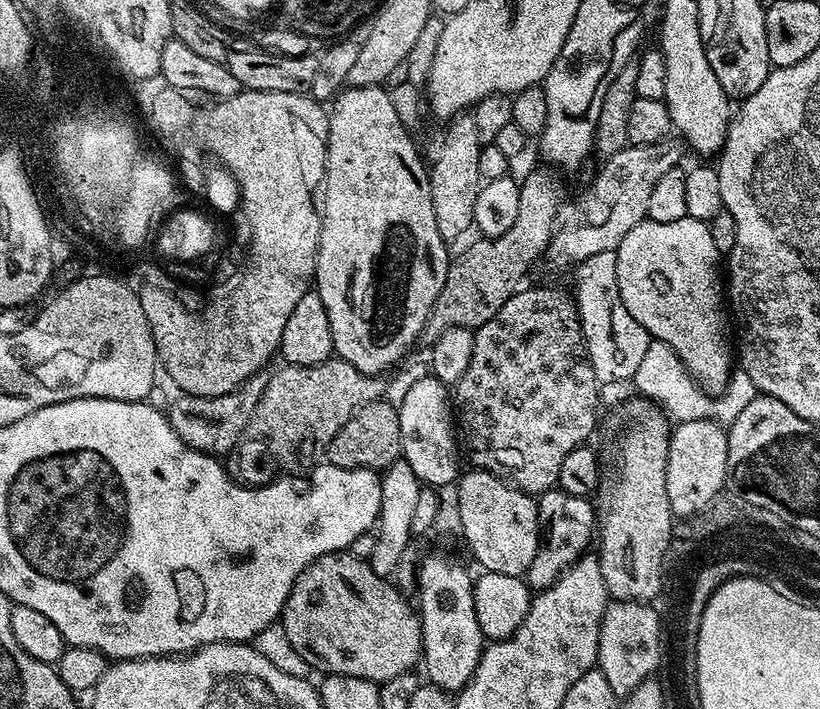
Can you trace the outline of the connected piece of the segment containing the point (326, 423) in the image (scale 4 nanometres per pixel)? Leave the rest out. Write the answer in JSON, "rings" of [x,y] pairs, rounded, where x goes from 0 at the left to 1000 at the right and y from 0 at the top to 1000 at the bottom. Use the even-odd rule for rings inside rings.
{"rings":[[[413,505],[383,516],[341,516],[328,529],[324,550],[320,550],[320,561],[315,561],[315,573],[310,573],[310,584],[282,639],[282,670],[299,685],[316,685],[332,681],[343,669],[374,661],[371,643],[383,642],[389,632],[399,633],[407,612],[427,595],[433,581],[467,560],[470,546],[467,535],[441,528],[441,522],[432,522],[427,511]]]}

